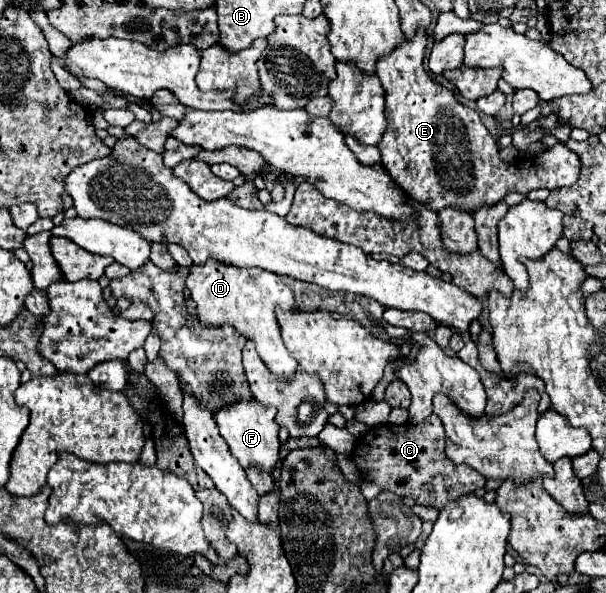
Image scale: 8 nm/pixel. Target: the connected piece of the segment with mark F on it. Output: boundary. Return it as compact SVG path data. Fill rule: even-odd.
M241 401L233 407L225 407L215 413L215 423L219 427L221 437L227 441L231 455L239 461L243 469L257 467L265 473L273 473L279 465L279 425L275 423L275 409L273 407L261 407L257 401Z

